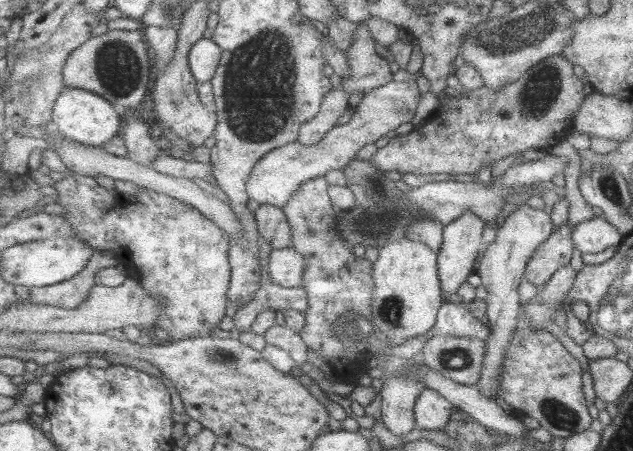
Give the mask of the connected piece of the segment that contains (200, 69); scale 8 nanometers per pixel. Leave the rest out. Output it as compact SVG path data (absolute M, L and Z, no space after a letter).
M211 35L194 46L191 51L191 66L200 84L213 81L217 76L223 53L223 47Z

